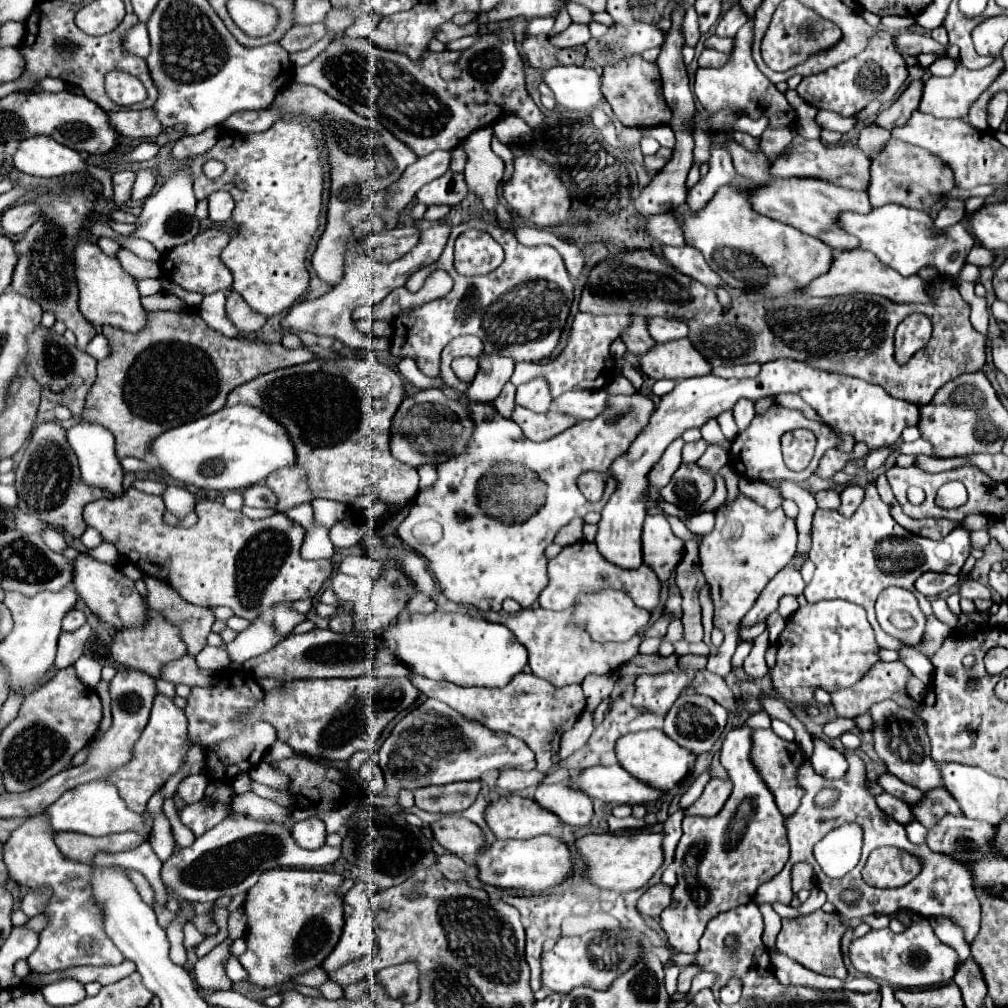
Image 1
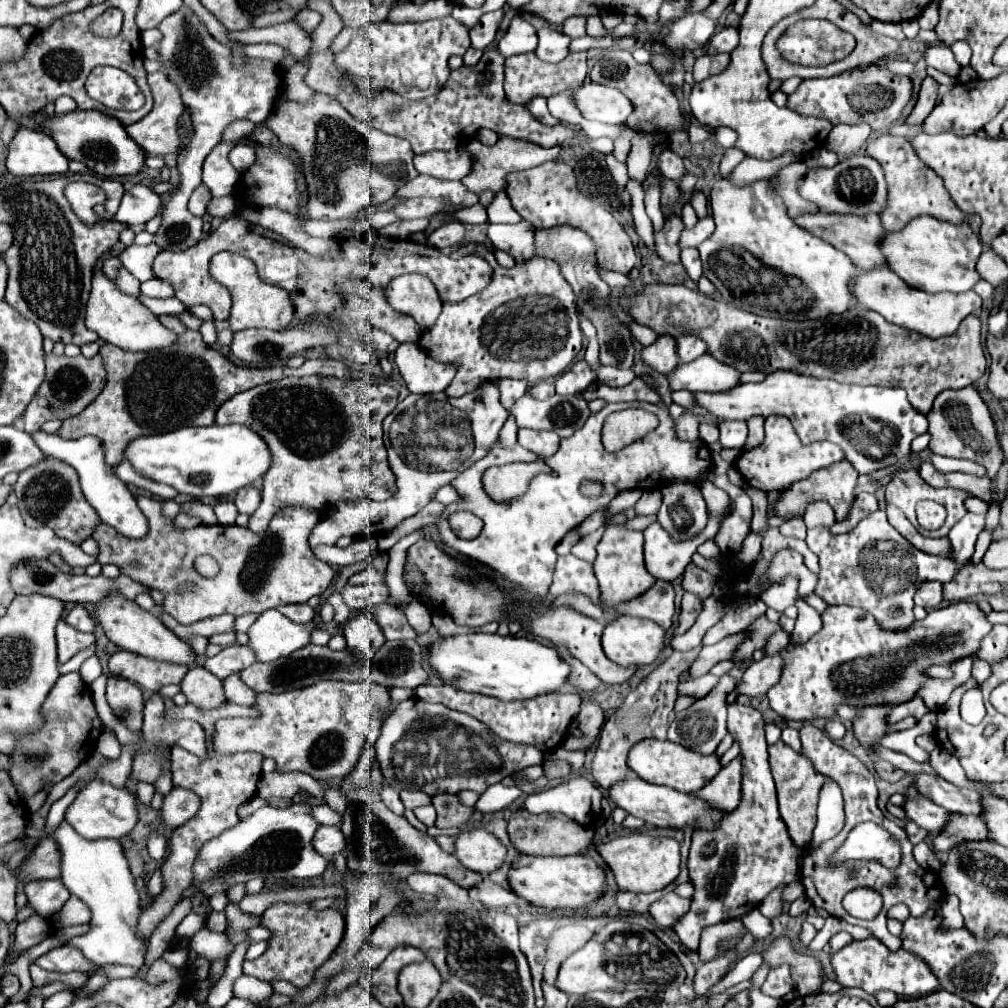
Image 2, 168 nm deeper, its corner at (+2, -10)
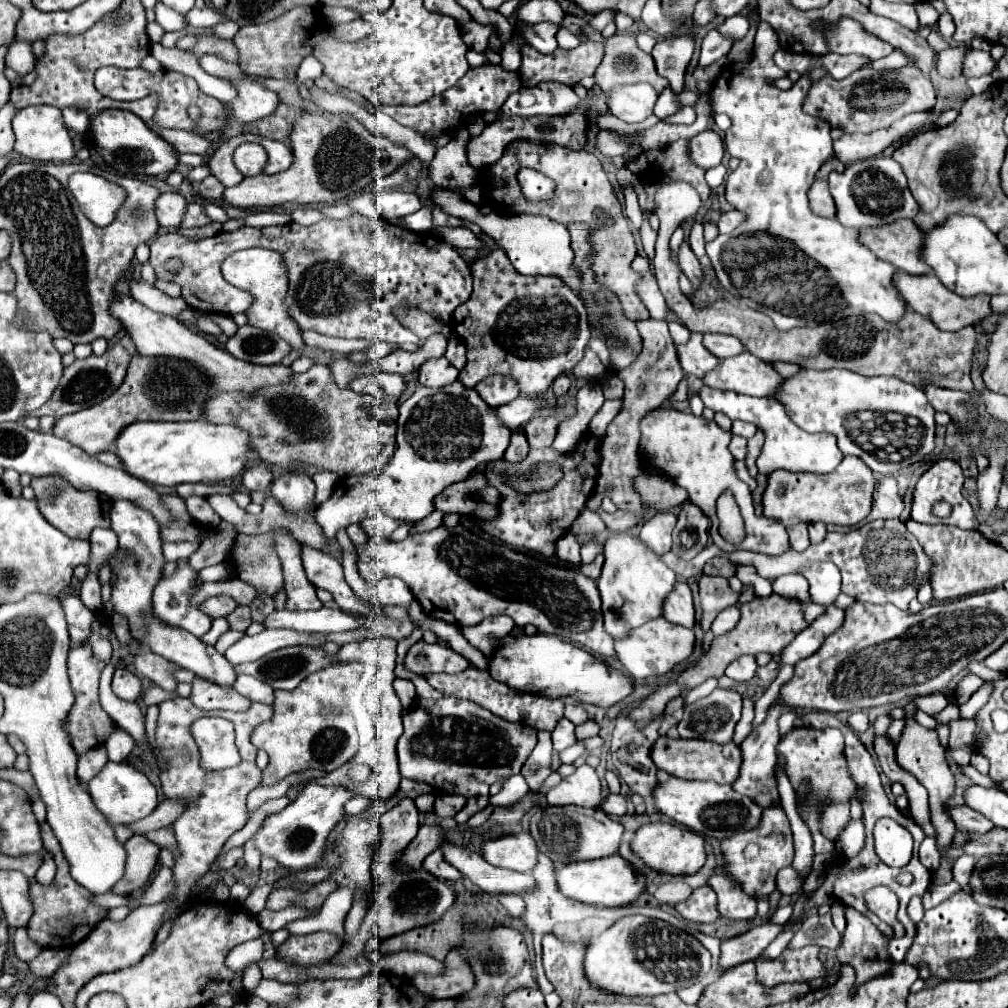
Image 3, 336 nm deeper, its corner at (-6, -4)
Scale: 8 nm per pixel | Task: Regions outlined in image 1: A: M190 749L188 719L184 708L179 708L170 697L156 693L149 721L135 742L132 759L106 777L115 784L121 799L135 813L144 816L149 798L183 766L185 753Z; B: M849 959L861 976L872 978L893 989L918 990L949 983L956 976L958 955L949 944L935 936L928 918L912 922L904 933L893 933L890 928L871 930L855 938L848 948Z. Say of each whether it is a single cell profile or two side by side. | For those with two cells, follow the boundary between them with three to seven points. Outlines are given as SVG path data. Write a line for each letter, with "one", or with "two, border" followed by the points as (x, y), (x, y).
A: one
B: one

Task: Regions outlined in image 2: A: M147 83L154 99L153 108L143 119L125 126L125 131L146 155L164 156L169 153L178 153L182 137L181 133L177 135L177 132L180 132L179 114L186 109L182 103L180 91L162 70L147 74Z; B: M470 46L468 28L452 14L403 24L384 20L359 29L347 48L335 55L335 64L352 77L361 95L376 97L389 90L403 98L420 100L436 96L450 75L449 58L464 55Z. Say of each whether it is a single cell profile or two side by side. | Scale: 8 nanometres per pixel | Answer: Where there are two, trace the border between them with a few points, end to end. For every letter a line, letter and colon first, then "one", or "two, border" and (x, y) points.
A: one
B: one

